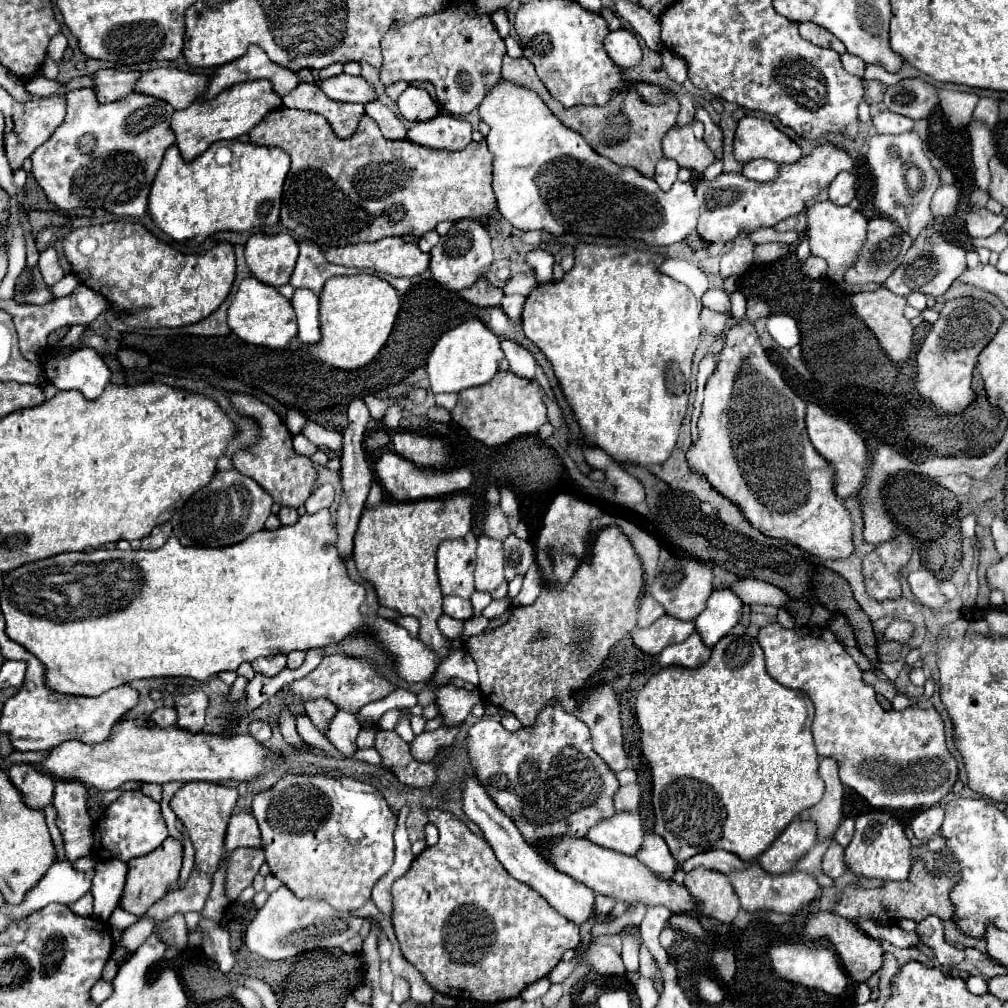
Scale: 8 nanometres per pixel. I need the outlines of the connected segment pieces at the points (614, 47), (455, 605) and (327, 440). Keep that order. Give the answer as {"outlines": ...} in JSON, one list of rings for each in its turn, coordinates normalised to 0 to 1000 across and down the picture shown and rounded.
{"outlines":[[[[613,29],[603,33],[603,37],[599,39],[599,49],[615,68],[629,66],[637,59],[637,49],[625,29]]],[[[440,592],[438,598],[438,606],[440,610],[446,610],[450,614],[466,614],[468,612],[468,600],[466,594],[456,594],[456,592]]],[[[306,418],[304,424],[300,426],[300,430],[313,441],[313,443],[325,443],[333,449],[333,453],[339,451],[339,430],[327,428],[312,418]]]]}

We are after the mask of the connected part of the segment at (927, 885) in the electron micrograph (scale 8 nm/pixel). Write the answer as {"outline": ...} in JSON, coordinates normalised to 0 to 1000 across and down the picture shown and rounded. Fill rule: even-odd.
{"outline":[[[905,852],[903,870],[899,874],[879,874],[875,880],[869,882],[839,878],[831,894],[825,898],[825,906],[843,912],[865,912],[869,916],[891,916],[893,912],[905,912],[913,916],[923,908],[929,908],[933,912],[944,912],[948,904],[942,894],[944,876],[948,876],[948,856],[940,856],[940,860],[935,860],[933,864],[923,864],[915,852]]]}

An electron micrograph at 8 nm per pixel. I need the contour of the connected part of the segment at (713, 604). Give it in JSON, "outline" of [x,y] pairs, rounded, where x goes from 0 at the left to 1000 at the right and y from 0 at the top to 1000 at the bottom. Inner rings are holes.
{"outline":[[[726,584],[706,586],[700,604],[690,614],[690,626],[702,642],[708,642],[736,612],[736,594]]]}

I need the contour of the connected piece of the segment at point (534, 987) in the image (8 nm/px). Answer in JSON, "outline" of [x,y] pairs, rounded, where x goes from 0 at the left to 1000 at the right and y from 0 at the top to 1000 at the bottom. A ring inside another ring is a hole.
{"outline":[[[540,969],[540,971],[524,977],[524,979],[518,983],[516,989],[518,989],[520,993],[532,993],[532,991],[536,991],[544,981],[546,981],[546,975],[544,975],[544,971]]]}

